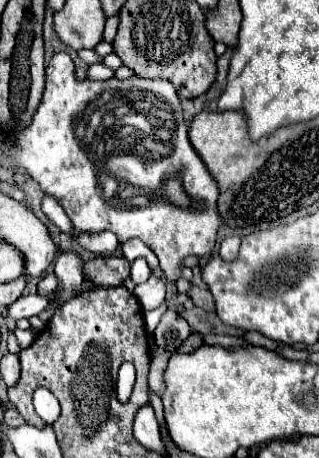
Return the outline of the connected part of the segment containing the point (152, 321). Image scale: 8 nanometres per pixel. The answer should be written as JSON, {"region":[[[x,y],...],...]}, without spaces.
{"region":[[[164,300],[160,308],[156,308],[156,310],[150,310],[150,312],[144,312],[144,324],[146,324],[146,332],[152,336],[154,334],[154,330],[156,330],[156,326],[158,326],[158,322],[160,322],[160,318],[162,318],[162,314],[166,311],[167,302]]]}

